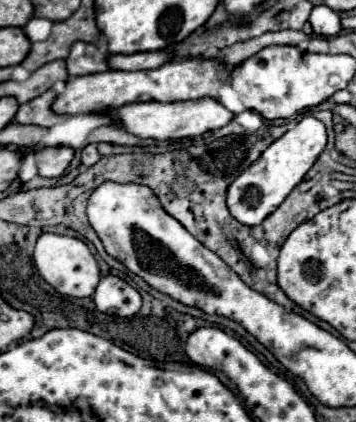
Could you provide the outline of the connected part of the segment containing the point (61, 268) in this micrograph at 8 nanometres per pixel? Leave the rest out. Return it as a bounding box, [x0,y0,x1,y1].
[33,234,101,298]

